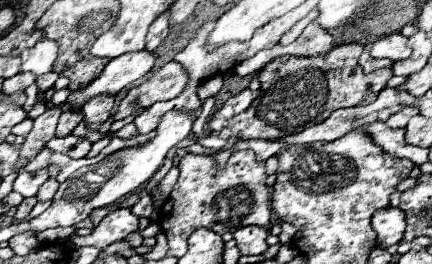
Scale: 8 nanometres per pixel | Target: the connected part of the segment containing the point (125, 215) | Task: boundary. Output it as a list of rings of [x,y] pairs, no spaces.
[[[120,208],[108,216],[102,218],[102,222],[92,230],[88,236],[72,236],[70,242],[80,248],[80,246],[96,246],[96,248],[106,248],[108,244],[126,238],[128,234],[138,230],[138,218],[130,212],[130,208]]]

